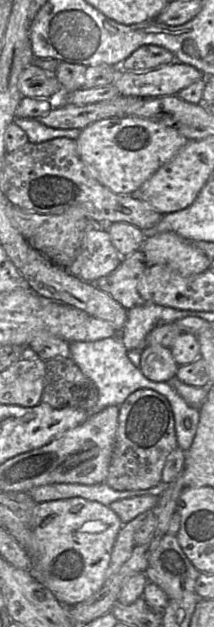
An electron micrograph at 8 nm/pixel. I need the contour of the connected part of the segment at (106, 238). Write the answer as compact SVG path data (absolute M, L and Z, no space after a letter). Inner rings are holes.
M90 226L86 230L75 260L67 268L69 273L95 282L119 267L123 257L114 247L107 229Z

